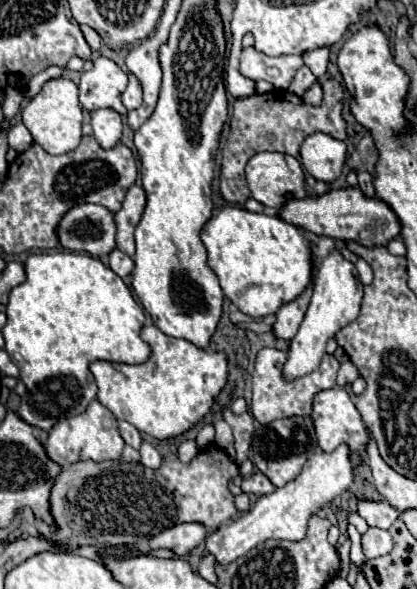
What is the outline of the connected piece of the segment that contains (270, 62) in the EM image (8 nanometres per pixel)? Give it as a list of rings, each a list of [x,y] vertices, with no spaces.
[[[245,47],[241,53],[241,67],[239,71],[253,79],[265,79],[273,83],[277,89],[287,89],[295,71],[303,65],[303,59],[297,55],[287,55],[287,57],[269,57],[263,55],[261,51],[255,51],[255,47]]]

